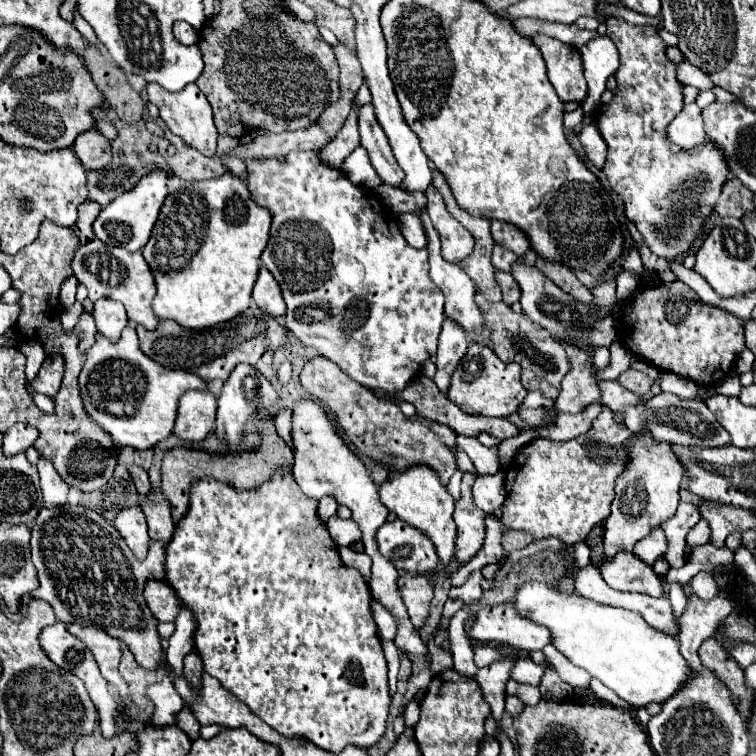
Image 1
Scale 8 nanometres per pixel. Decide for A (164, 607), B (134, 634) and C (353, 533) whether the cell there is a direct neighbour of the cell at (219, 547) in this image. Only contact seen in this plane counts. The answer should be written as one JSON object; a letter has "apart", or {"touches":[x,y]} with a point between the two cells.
{"A":{"touches":[174,591]},"B":{"touches":[164,562]},"C":{"touches":[331,536]}}

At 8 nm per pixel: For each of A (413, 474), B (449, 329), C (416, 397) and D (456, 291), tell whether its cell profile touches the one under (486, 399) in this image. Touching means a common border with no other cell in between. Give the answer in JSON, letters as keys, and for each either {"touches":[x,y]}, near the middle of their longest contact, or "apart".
{"A":"apart","B":{"touches":[455,367]},"C":{"touches":[468,412]},"D":{"touches":[480,343]}}

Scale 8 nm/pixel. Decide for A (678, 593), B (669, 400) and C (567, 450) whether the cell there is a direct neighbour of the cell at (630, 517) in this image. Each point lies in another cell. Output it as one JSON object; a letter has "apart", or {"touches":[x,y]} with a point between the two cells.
{"A":"apart","B":{"touches":[653,435]},"C":{"touches":[617,477]}}

